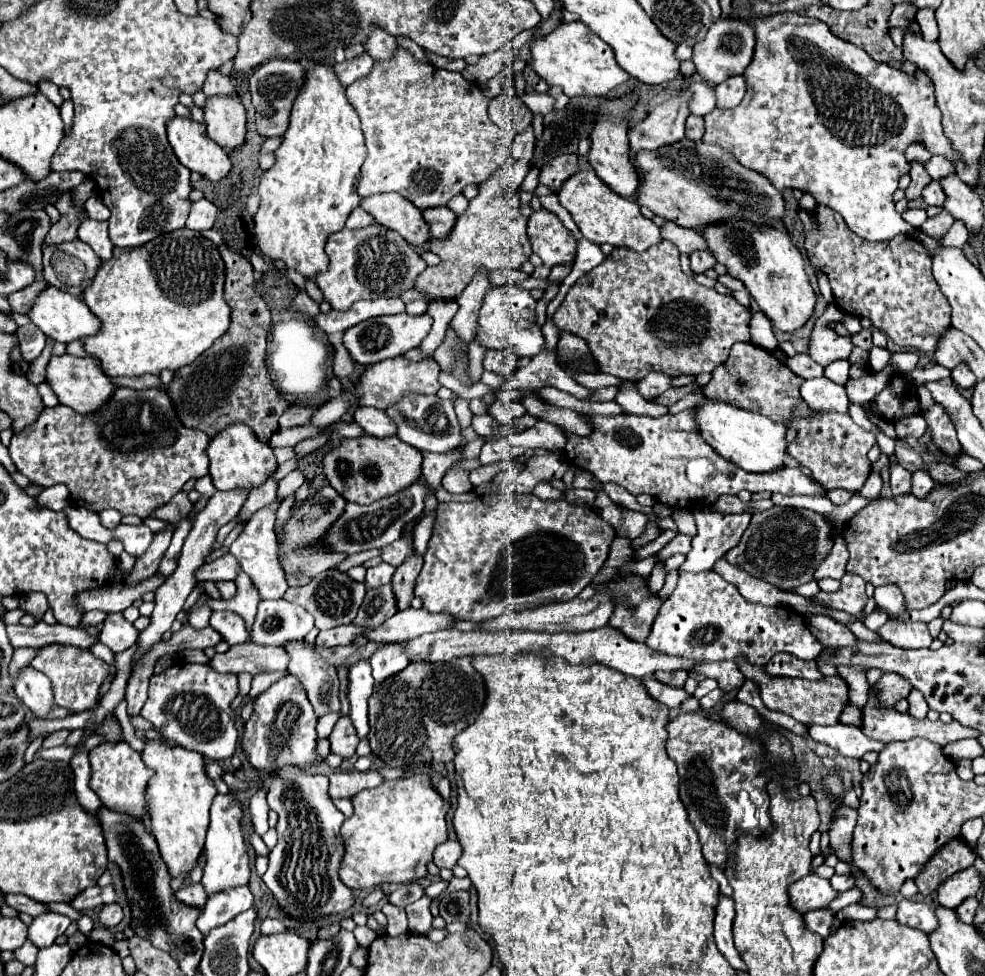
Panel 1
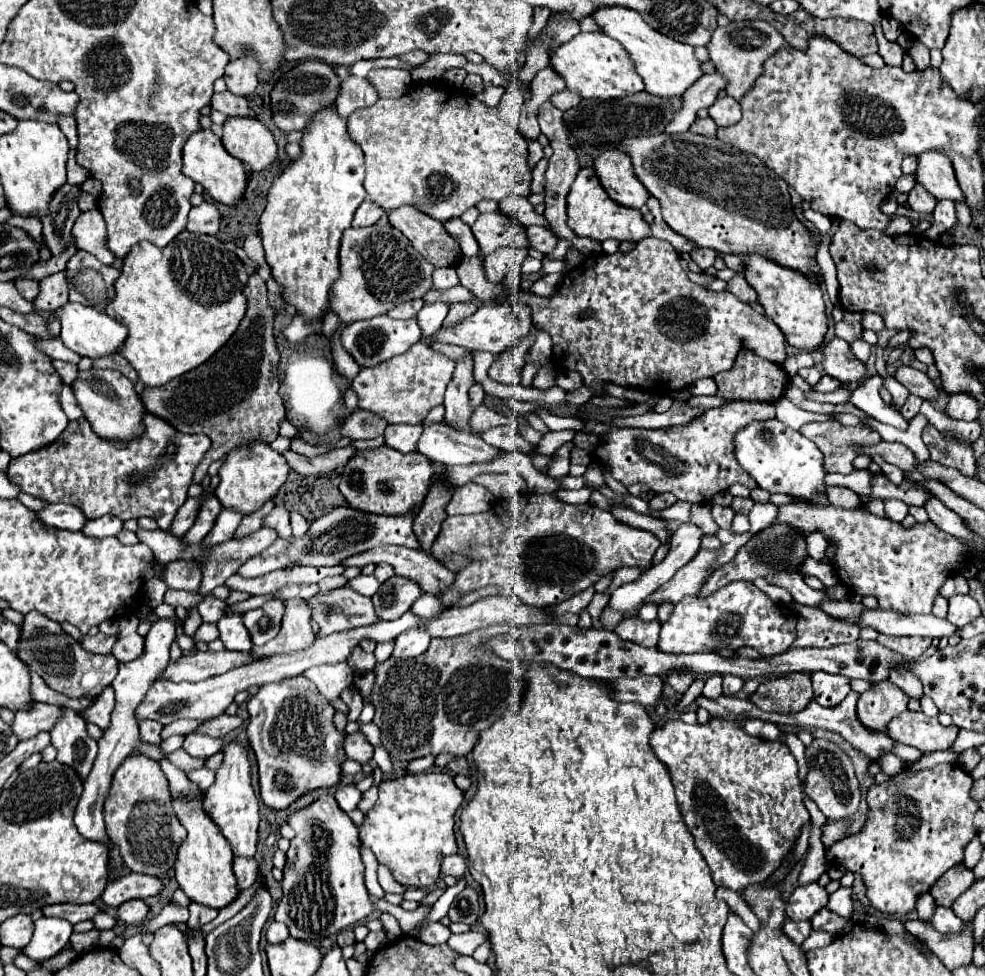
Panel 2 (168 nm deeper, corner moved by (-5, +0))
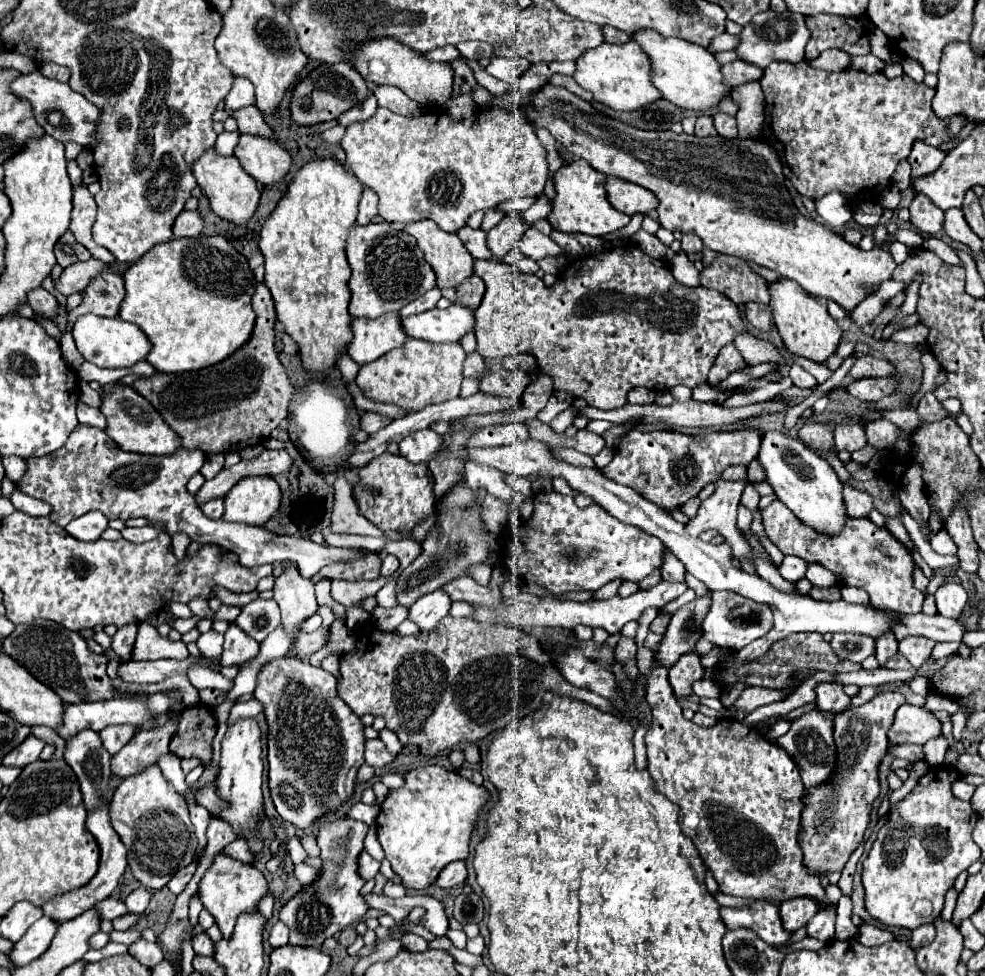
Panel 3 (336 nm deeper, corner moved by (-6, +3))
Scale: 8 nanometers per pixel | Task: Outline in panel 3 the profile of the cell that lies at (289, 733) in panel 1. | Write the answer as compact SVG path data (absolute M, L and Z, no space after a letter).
M282 656L282 658L274 658L270 662L266 662L260 672L258 672L258 680L256 680L256 690L254 690L254 698L258 698L264 704L264 714L268 718L268 766L270 766L270 794L274 800L274 806L278 810L278 814L282 816L282 820L294 824L296 828L312 828L322 816L336 812L346 800L350 800L356 778L354 778L354 768L358 770L364 764L364 744L366 744L366 736L364 736L364 724L360 722L360 718L350 710L350 706L346 706L342 702L342 698L336 692L336 678L326 672L324 668L314 668L310 662L306 660L298 660L298 658L290 658L290 656Z

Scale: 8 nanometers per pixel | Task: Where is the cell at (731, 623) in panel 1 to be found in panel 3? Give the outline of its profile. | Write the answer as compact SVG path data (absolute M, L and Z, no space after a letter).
M724 590L724 592L712 594L712 606L710 606L710 612L704 620L702 638L720 646L720 648L742 650L746 644L768 634L772 630L772 626L774 626L772 610L766 604L758 604L754 600L742 598L740 594L732 594L730 590Z

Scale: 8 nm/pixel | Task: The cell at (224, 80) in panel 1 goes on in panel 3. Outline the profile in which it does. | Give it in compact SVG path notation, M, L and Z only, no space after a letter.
M246 106L244 110L238 110L234 114L236 122L238 122L238 132L240 134L254 134L254 136L262 136L262 138L274 138L272 128L264 122L264 118L260 116L256 106Z

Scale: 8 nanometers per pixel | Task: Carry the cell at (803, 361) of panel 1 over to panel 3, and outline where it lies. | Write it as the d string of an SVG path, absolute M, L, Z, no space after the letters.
M794 364L794 366L790 368L788 376L792 378L794 386L798 386L798 388L814 388L814 386L818 386L816 378L814 378L812 374L808 374L808 372L806 372L802 366L798 366L798 364Z

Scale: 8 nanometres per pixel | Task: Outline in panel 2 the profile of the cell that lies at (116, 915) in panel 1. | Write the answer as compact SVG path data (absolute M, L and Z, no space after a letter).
M133 899L133 901L127 901L125 905L117 907L117 919L125 925L141 923L145 919L145 915L147 915L147 905L141 899Z

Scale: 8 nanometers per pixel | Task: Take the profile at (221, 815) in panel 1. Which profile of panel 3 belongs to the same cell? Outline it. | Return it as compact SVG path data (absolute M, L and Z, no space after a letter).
M242 718L228 726L222 738L222 756L220 756L220 772L218 772L218 794L230 802L226 810L218 814L218 818L232 824L236 836L248 836L254 828L254 814L262 806L262 730L256 718Z

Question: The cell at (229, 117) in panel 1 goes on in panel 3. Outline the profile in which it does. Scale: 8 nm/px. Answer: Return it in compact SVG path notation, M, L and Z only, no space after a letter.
M240 136L236 146L236 158L242 168L262 186L278 184L290 170L292 156L276 144L272 138Z

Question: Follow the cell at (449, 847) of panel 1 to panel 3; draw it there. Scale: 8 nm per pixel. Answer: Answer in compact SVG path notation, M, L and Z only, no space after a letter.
M450 862L442 872L440 876L436 878L436 886L438 888L452 888L456 884L462 884L466 880L466 864L464 862Z

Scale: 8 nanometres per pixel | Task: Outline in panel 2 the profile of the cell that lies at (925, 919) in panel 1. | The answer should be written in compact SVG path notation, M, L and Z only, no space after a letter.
M937 905L933 911L933 917L927 921L927 925L931 925L939 933L949 933L949 931L959 931L963 927L963 921L949 907Z

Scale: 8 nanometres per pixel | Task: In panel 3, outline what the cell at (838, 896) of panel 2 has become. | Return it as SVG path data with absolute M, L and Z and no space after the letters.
M818 910L818 914L806 926L808 936L824 940L824 942L832 942L834 940L834 920L836 920L836 910Z

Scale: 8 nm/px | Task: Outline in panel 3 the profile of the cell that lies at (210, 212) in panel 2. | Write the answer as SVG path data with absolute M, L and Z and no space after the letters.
M182 210L182 214L178 214L178 218L174 220L174 226L172 226L172 234L174 238L182 238L182 236L198 236L204 228L204 222L202 222L202 216L194 210L194 212L188 212L188 210Z

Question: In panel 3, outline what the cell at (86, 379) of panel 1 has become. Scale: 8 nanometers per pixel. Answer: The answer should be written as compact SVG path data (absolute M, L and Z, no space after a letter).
M118 386L110 396L104 396L100 408L108 420L106 434L126 452L152 454L152 456L170 456L180 448L180 436L166 426L164 418L130 386Z

